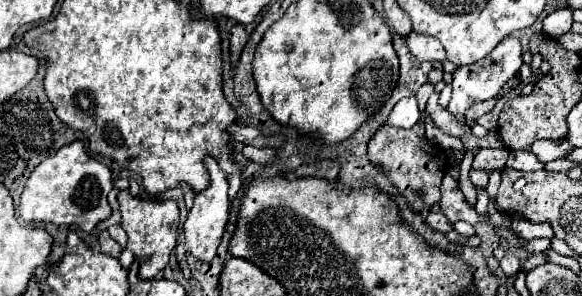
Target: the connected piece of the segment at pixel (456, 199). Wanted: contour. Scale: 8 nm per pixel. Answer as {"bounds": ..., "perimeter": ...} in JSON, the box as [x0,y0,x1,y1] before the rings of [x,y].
{"bounds":[439,174,481,224],"perimeter":[[[449,174],[443,178],[443,184],[441,184],[439,206],[443,214],[449,218],[449,222],[457,222],[457,220],[465,220],[469,224],[481,222],[481,216],[475,212],[475,208],[471,208],[465,202],[463,192],[459,190],[459,182],[453,180]]]}

